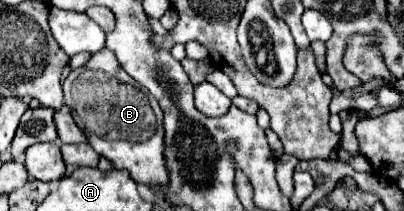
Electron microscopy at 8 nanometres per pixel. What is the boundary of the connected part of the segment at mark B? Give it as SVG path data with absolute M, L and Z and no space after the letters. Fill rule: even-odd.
M108 48L92 56L82 68L70 72L62 86L64 104L70 104L76 124L100 156L106 156L114 168L128 170L138 184L154 188L168 186L170 170L164 158L162 112L160 108L156 112L156 100L152 104L150 92L120 68L116 56ZM86 70L98 70L104 74L86 74Z

